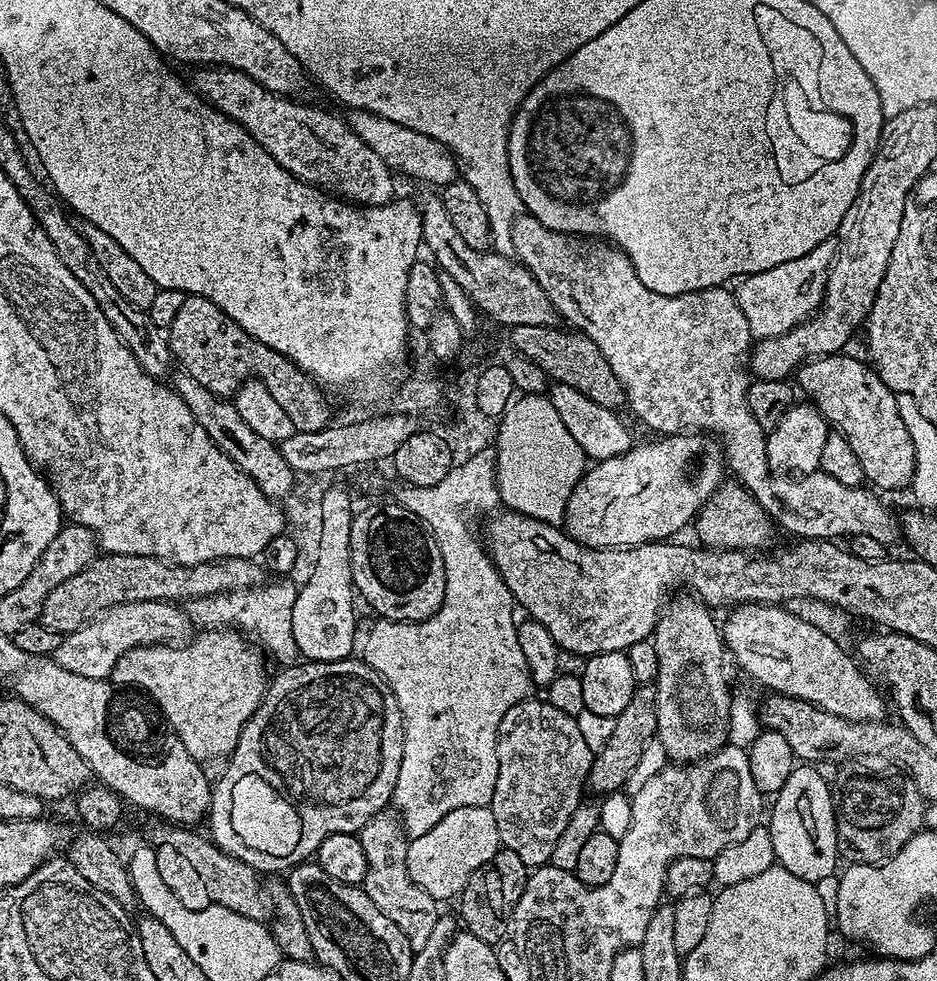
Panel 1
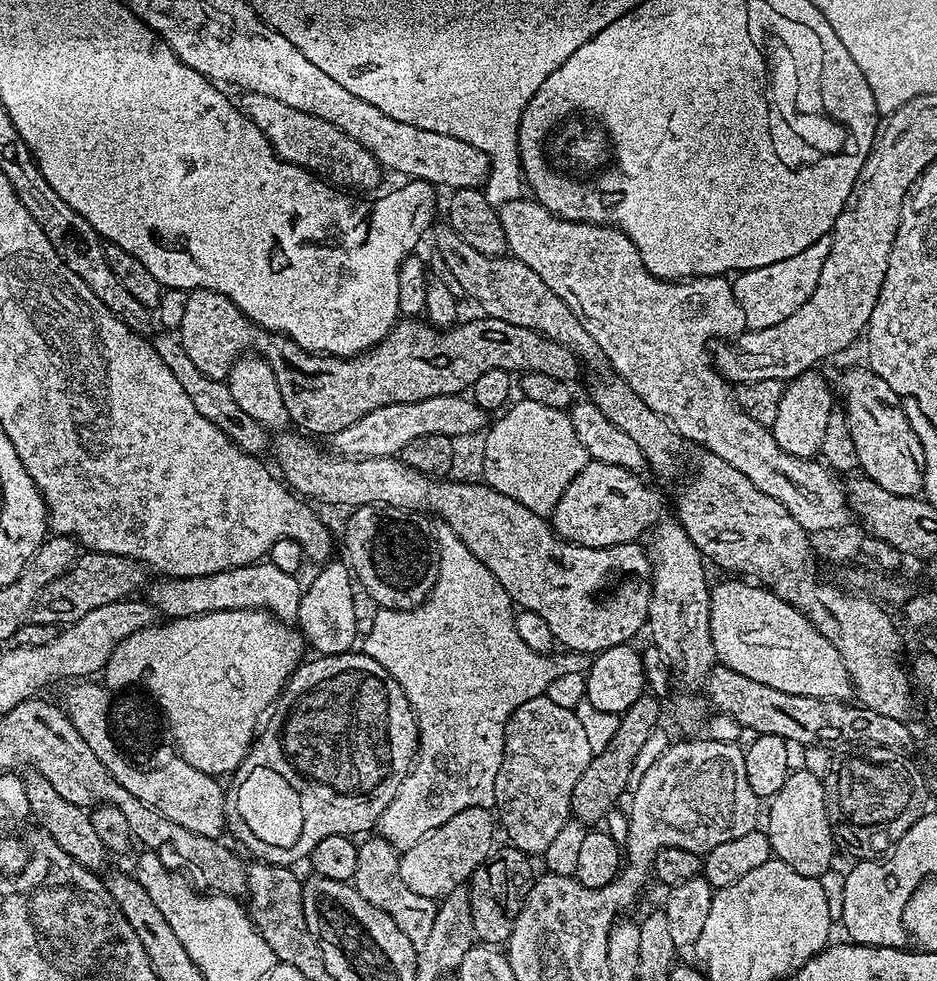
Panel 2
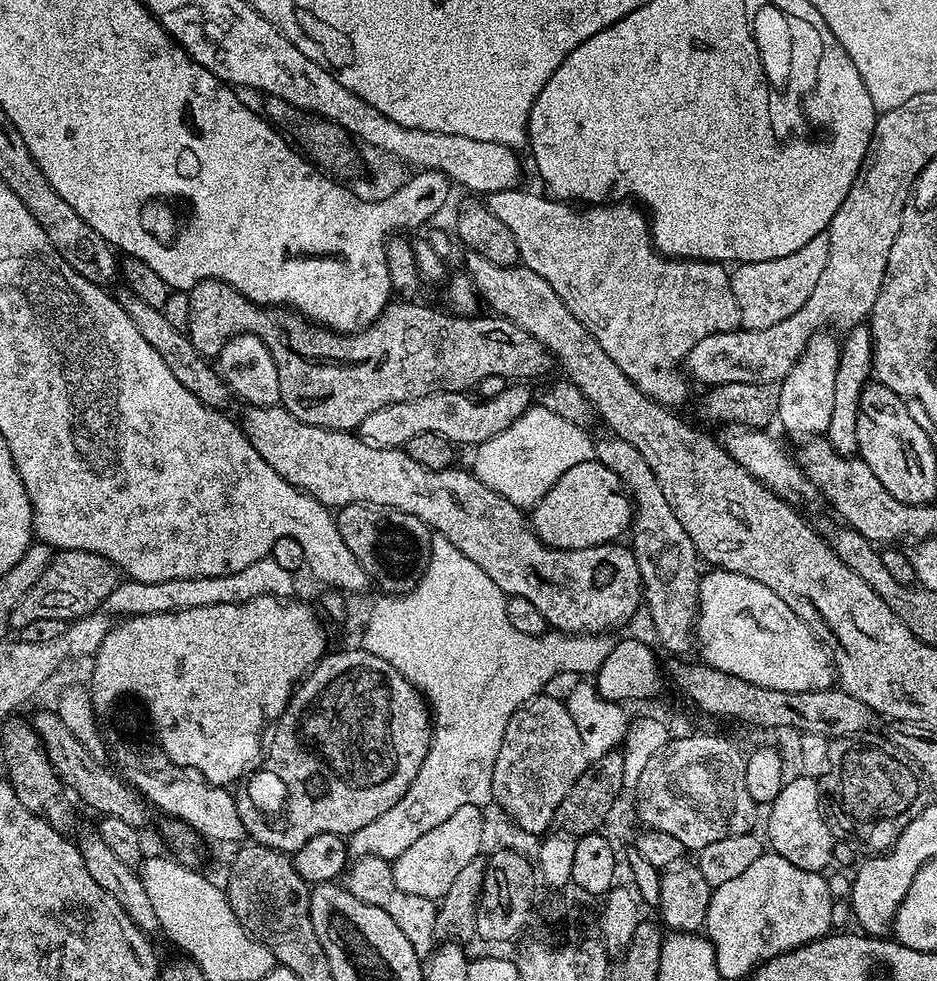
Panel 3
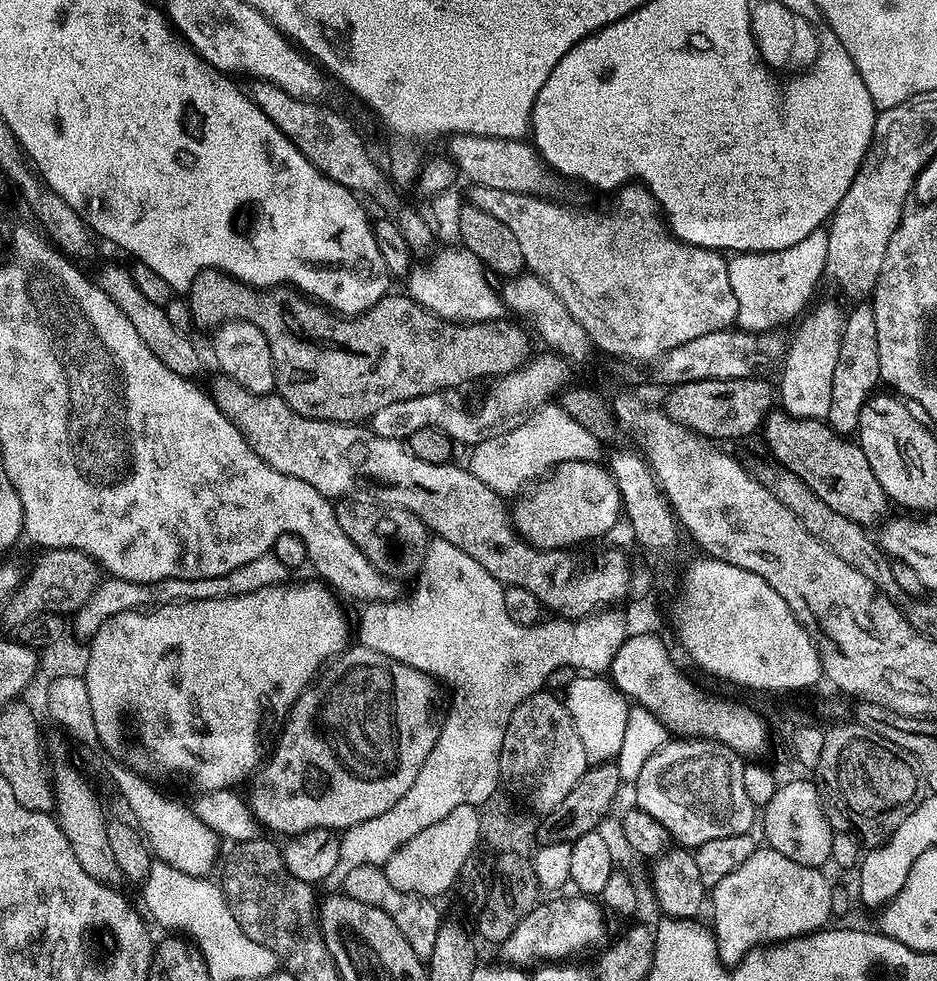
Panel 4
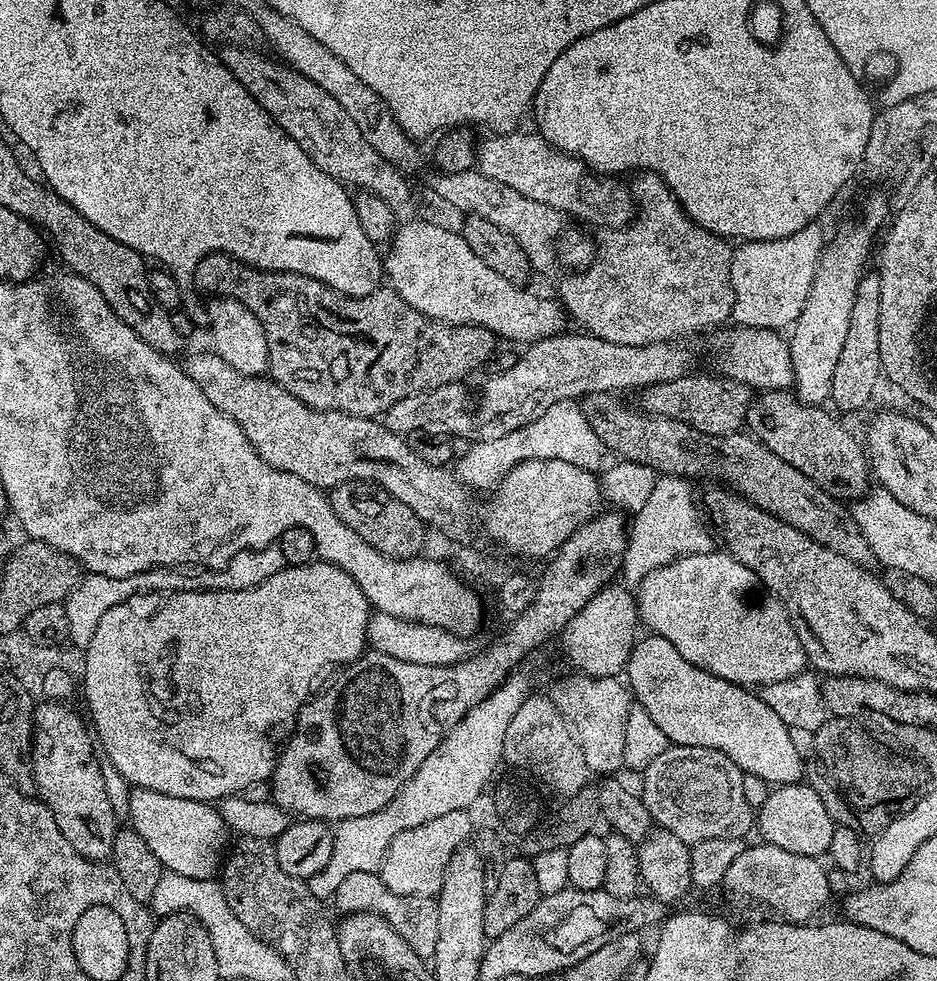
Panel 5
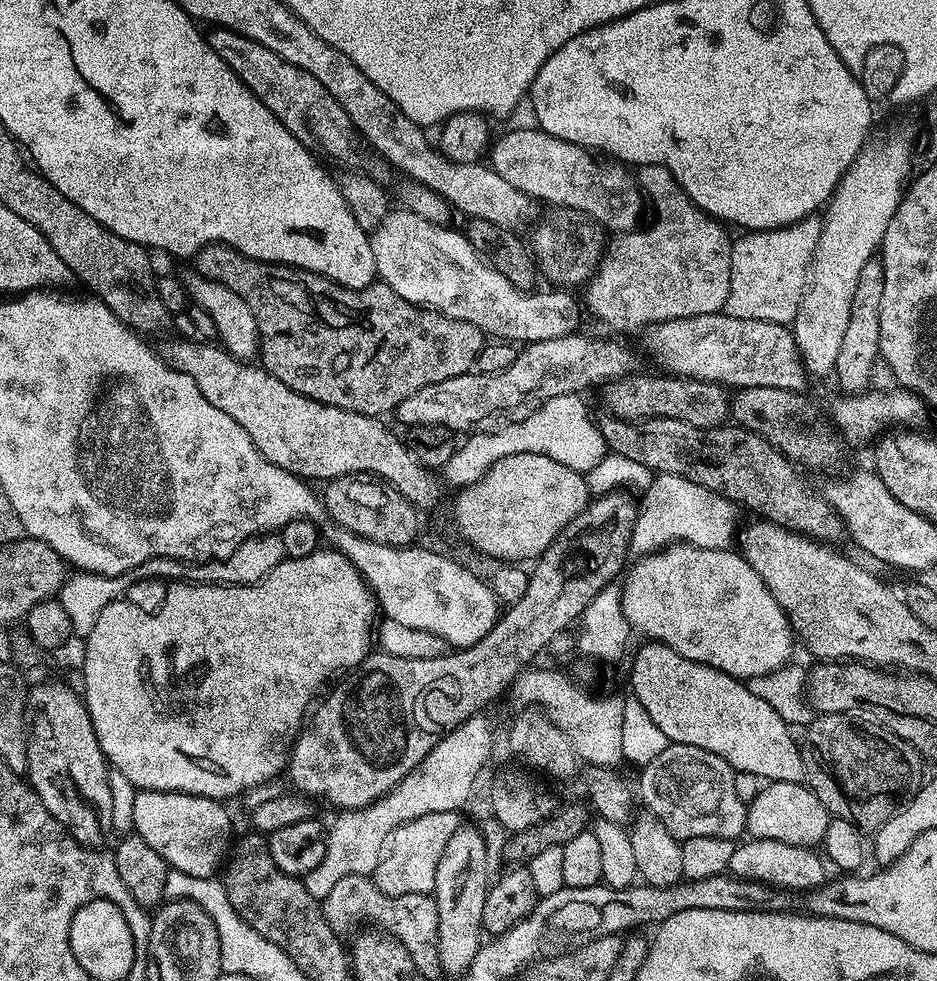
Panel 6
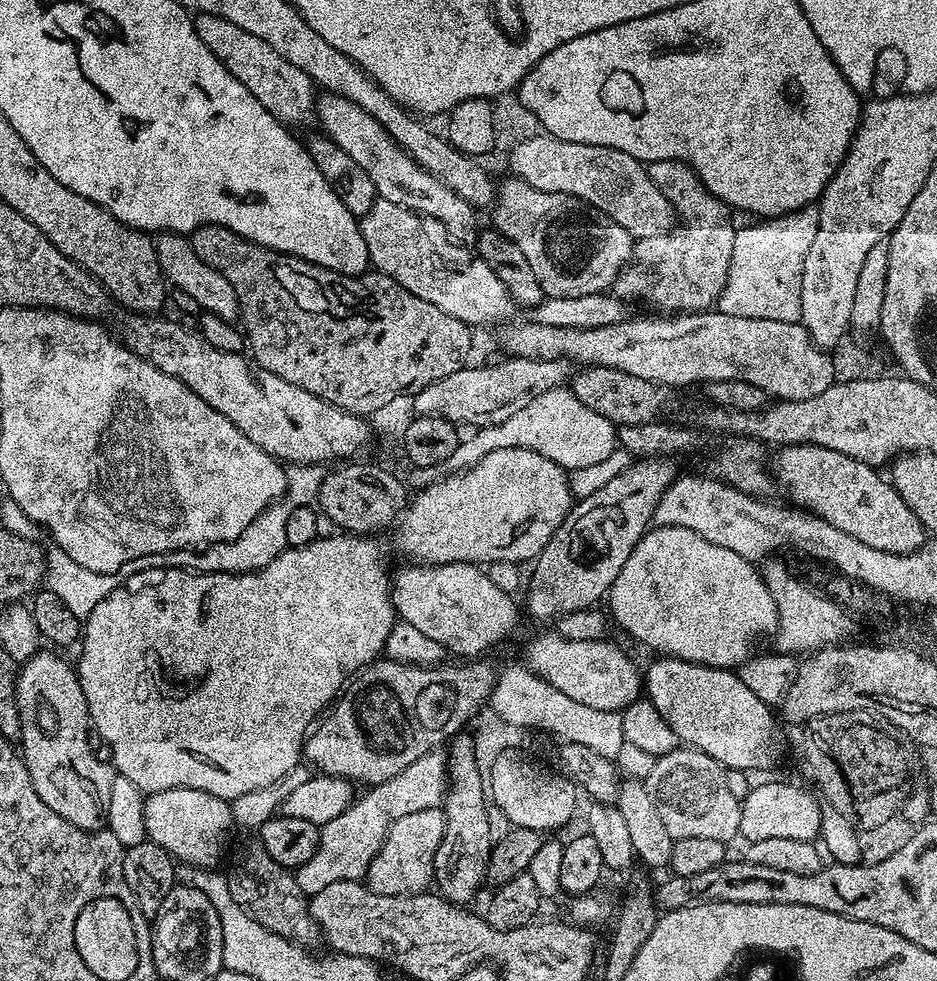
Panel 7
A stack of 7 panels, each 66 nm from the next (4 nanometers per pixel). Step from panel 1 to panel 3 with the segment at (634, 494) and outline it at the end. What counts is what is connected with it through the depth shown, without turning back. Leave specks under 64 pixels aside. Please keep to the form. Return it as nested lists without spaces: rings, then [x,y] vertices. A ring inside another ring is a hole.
[[[593,458],[570,466],[570,470],[562,474],[556,485],[531,509],[530,527],[550,548],[578,550],[619,541],[620,535],[629,531],[633,515],[634,509],[620,476]]]

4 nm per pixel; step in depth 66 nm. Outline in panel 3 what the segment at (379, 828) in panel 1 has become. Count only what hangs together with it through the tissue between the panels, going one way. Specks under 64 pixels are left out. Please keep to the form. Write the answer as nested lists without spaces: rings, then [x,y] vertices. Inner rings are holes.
[[[377,856],[359,857],[347,869],[342,884],[350,894],[354,894],[354,898],[362,898],[362,902],[370,902],[370,906],[378,906],[378,910],[386,910],[386,914],[390,914],[390,918],[398,922],[402,934],[410,938],[410,946],[414,946],[414,954],[427,958],[436,951],[438,947],[438,937],[435,932],[437,901],[418,898],[418,894],[406,894],[398,890],[398,882],[394,882],[392,865],[389,861]]]

